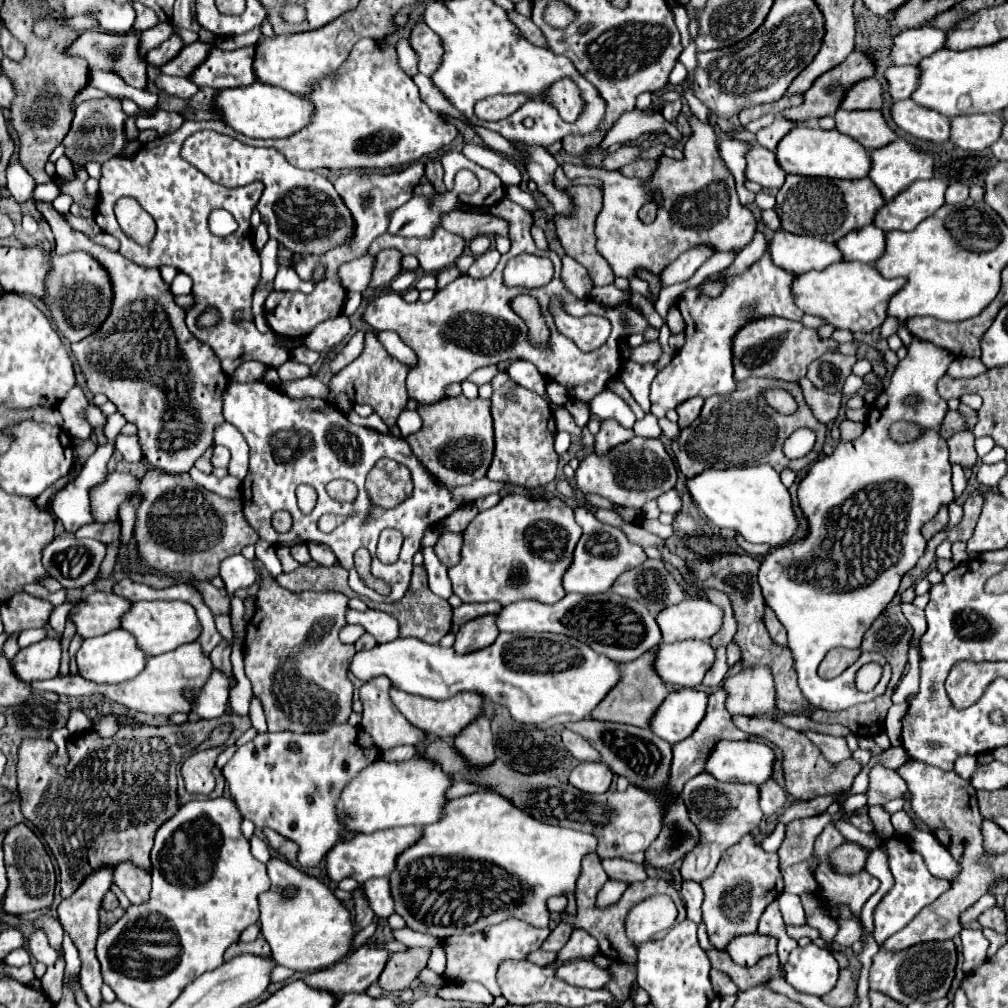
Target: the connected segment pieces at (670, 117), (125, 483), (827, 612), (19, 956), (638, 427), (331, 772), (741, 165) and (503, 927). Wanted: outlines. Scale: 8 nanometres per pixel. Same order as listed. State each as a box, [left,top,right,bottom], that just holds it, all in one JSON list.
[[662,100,682,122],[92,472,140,522],[758,338,954,710],[4,946,30,966],[634,413,660,438],[222,724,378,870],[718,140,756,205],[444,918,550,996]]

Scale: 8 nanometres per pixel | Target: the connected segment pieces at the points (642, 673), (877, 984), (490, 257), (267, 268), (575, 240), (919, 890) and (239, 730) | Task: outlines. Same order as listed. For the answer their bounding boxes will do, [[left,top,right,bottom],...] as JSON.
[[590,652,668,728],[870,940,956,1006],[468,246,500,278],[258,238,278,286],[556,186,614,286],[874,838,950,944],[18,714,252,896]]

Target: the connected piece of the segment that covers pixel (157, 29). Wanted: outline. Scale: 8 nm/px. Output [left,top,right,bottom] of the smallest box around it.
[138,22,172,58]

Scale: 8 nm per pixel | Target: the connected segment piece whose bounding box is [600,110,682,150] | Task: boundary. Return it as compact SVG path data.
M634 110L634 112L626 112L626 116L622 116L614 126L612 130L608 132L608 136L602 140L600 148L606 150L618 142L624 142L624 140L634 140L638 138L640 134L654 134L654 132L666 132L668 136L672 136L674 140L680 140L682 134L678 132L678 128L674 124L666 124L666 120L660 116L660 114L644 114L640 110Z

